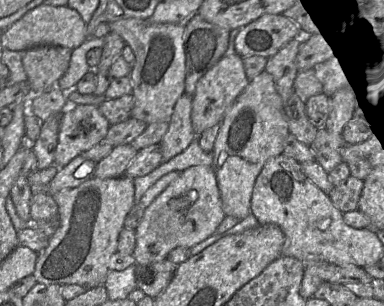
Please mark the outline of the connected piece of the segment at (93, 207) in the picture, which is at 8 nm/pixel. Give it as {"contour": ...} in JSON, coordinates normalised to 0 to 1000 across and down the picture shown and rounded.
{"contour":[[[333,572],[263,585],[250,575],[195,614],[164,618],[135,634],[151,670],[156,739],[128,778],[120,810],[99,827],[86,902],[107,928],[203,928],[227,944],[273,931],[286,886],[284,850],[305,820],[307,778],[323,722],[352,667],[349,592]]]}

